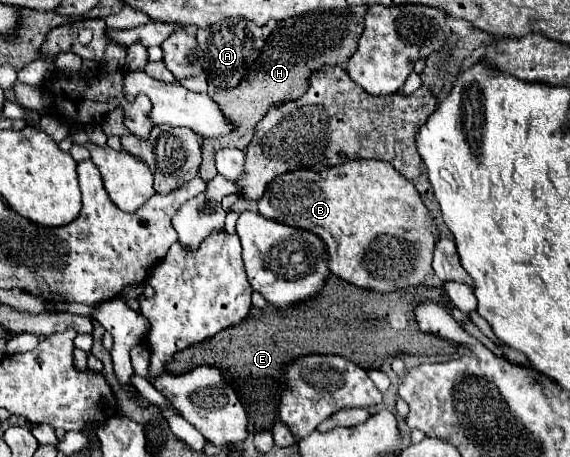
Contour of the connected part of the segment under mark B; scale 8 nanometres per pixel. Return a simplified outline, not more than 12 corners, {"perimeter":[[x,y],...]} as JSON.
{"perimeter":[[391,163],[285,173],[267,219],[317,233],[331,273],[423,285],[439,227]]}

